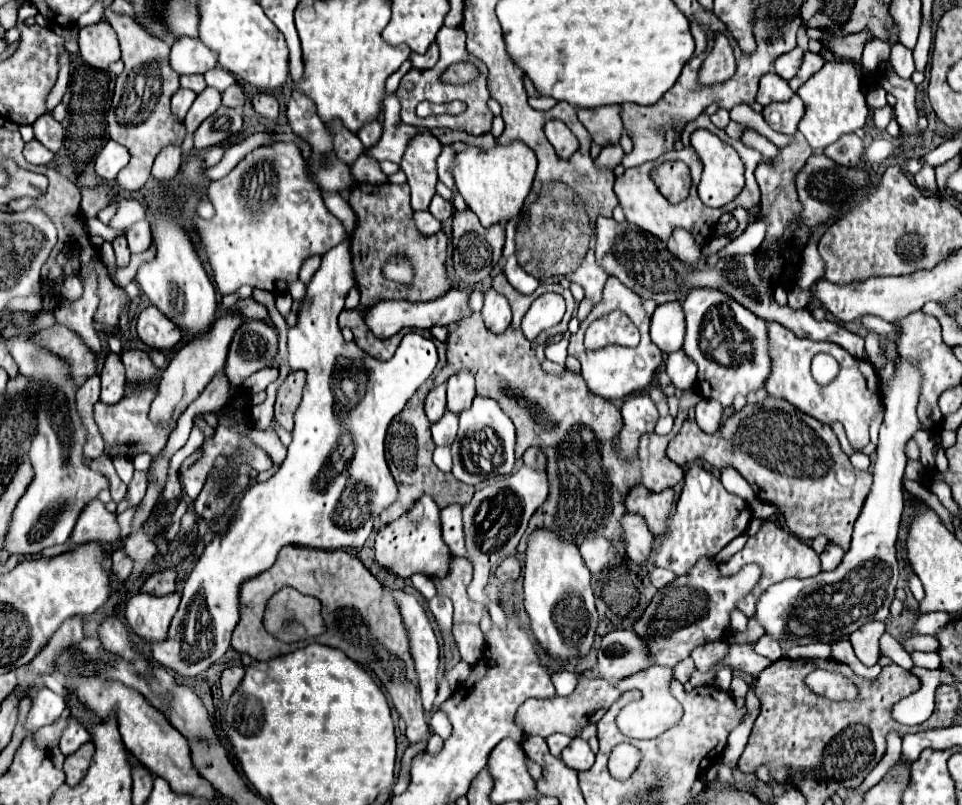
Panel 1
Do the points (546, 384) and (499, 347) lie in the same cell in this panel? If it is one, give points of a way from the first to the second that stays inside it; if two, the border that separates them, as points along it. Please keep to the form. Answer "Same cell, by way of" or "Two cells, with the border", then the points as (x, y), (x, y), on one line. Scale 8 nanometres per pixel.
Same cell, by way of (493, 360)

